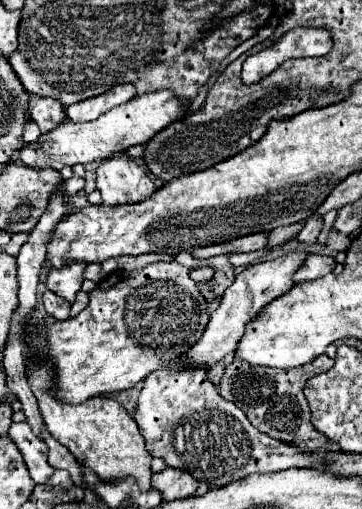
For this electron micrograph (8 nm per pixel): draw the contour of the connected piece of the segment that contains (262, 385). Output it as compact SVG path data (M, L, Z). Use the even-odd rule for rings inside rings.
M234 360L226 366L224 376L220 380L220 396L234 402L252 422L252 426L270 438L276 438L286 444L294 444L308 452L320 452L326 448L328 438L322 436L312 424L310 424L310 412L308 402L304 398L304 384L308 378L320 374L322 368L314 366L312 362L300 368L292 370L274 370L268 366L252 366L244 360Z

